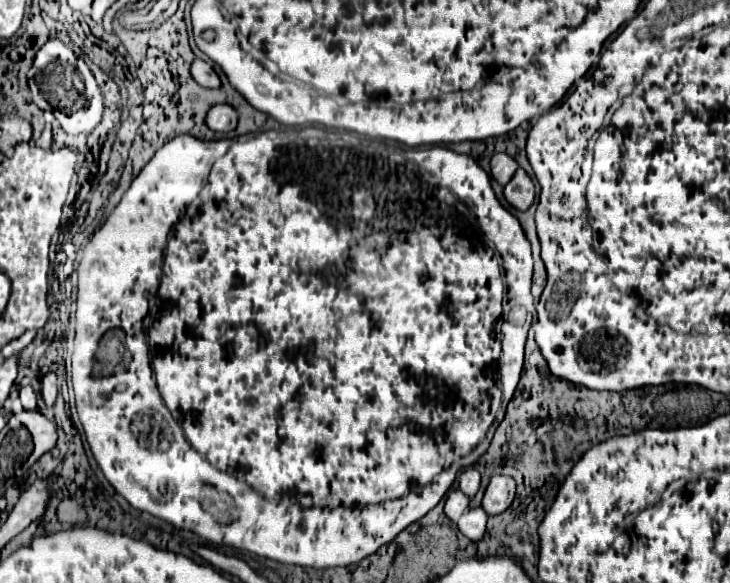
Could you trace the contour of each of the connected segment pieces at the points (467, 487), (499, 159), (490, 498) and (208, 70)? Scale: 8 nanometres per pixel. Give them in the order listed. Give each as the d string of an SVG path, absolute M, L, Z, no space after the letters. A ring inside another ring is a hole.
M466 469L462 471L460 479L458 479L458 485L460 485L460 491L466 493L468 497L474 497L478 487L480 487L480 473L476 469Z
M496 153L494 157L492 157L492 163L490 163L490 171L492 171L492 177L500 183L500 185L506 185L510 179L512 179L512 175L514 175L514 171L518 169L518 163L508 155L508 153Z
M494 475L486 487L484 499L482 499L482 509L488 515L500 515L506 511L514 499L516 493L516 483L512 477L506 475Z
M196 59L190 67L190 73L194 77L194 81L202 87L208 87L208 89L218 89L222 85L220 81L220 75L214 71L214 67L210 67L210 63L202 61L202 59Z

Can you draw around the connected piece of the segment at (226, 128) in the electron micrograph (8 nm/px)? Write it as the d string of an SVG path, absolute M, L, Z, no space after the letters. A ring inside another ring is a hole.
M214 105L210 111L208 111L208 117L206 117L206 123L210 129L214 131L220 131L220 133L230 133L236 129L238 125L238 111L230 105Z

